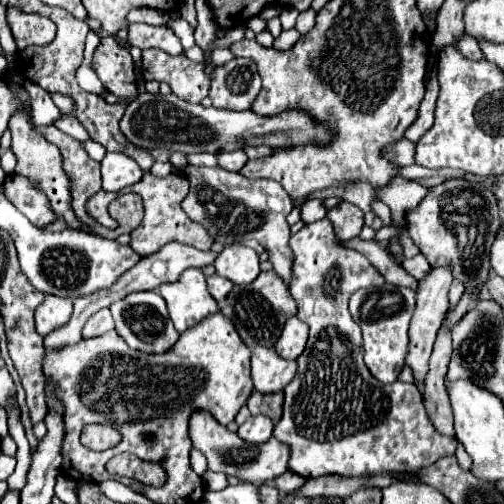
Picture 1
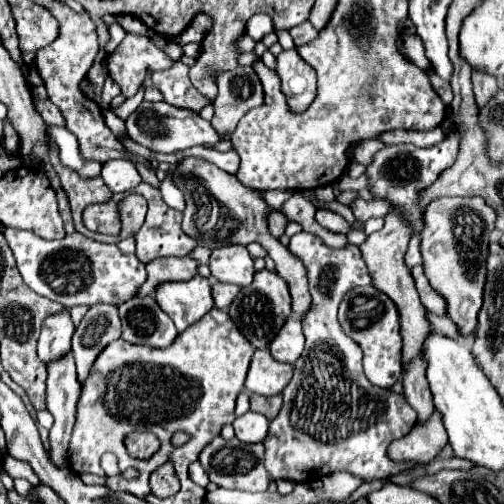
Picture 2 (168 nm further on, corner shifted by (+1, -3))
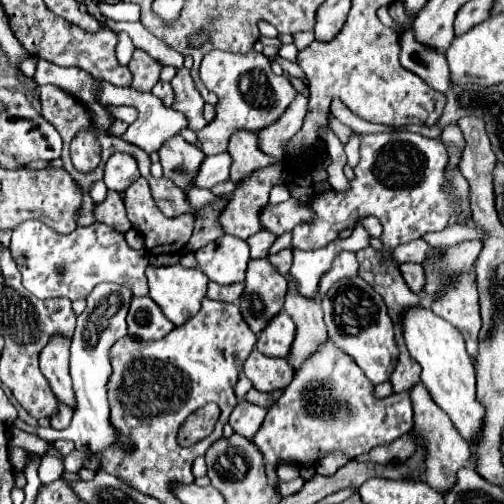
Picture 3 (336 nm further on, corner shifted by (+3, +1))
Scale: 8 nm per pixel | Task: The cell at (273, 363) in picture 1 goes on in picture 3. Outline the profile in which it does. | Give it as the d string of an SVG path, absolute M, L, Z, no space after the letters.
M256 349L244 361L244 373L254 383L254 387L264 393L286 389L294 377L294 369L286 359L266 357Z

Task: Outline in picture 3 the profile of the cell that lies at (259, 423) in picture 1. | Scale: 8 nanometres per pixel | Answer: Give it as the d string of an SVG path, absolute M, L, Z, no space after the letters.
M238 401L238 405L234 407L228 423L234 429L234 433L244 435L244 437L250 439L260 429L264 417L266 417L266 409L256 407L248 401Z

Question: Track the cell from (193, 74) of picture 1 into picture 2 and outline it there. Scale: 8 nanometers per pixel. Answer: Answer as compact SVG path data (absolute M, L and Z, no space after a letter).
M176 61L166 71L154 71L152 81L164 95L166 103L170 103L174 107L182 107L182 109L200 111L210 101L208 101L208 97L204 97L200 91L194 89L194 85L190 83L188 71L190 71L188 65L184 65L182 61Z

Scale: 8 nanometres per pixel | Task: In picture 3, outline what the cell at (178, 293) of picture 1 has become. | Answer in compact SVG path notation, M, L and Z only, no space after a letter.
M150 265L146 269L146 277L150 287L150 297L158 303L158 307L174 325L182 325L186 319L194 317L200 311L202 299L206 297L206 285L208 285L208 277L204 277L200 269L186 269L182 265L166 265L166 267Z

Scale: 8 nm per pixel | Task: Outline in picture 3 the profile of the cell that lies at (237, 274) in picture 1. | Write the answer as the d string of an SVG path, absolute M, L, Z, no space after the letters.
M222 235L204 249L198 249L194 257L200 271L210 281L218 285L234 285L244 281L250 249L246 241L232 235Z

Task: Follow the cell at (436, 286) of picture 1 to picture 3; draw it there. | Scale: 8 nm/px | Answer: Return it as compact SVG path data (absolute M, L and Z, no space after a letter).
M418 383L412 391L412 405L414 405L414 429L422 435L424 439L424 447L426 447L426 473L424 473L424 481L436 489L438 493L446 495L448 489L452 489L452 485L456 485L456 473L458 469L462 469L468 459L470 459L470 445L468 441L464 441L464 437L460 437L460 433L456 433L456 427L452 425L452 421L446 417L446 413L432 401L430 393L426 391L426 387L422 383Z

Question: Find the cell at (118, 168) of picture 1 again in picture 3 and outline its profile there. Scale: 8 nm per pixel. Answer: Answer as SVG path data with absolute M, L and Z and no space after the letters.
M114 153L104 169L104 183L108 189L126 191L140 177L136 159L128 153Z

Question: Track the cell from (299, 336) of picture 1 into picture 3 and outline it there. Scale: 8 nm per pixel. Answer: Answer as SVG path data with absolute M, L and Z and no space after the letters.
M280 311L272 321L268 321L266 329L258 335L256 349L266 357L288 357L292 341L294 341L296 325L292 323L286 311Z

